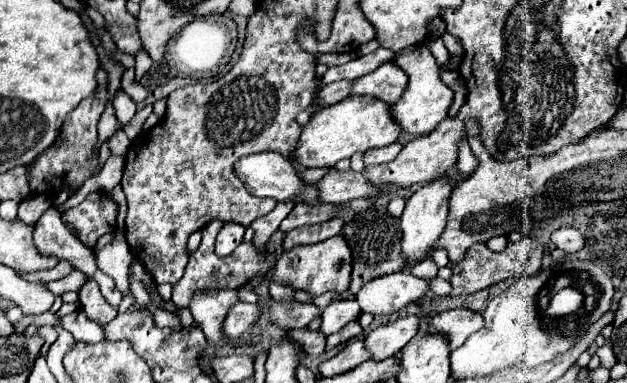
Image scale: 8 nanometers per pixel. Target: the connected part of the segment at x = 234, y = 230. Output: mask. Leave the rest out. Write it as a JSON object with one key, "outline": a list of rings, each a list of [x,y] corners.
{"outline":[[[235,222],[223,224],[223,228],[221,228],[221,232],[217,234],[217,240],[215,240],[215,254],[217,256],[231,254],[241,244],[243,232],[245,232],[245,226],[241,226],[241,224],[235,224]]]}

